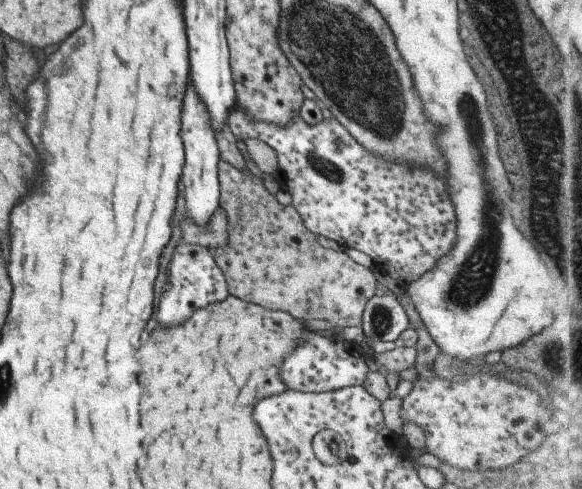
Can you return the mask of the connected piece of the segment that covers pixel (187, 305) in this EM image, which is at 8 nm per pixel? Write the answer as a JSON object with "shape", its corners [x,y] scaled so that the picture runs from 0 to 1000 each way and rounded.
{"shape":[[[311,497],[301,505],[285,575],[290,577],[290,593],[280,595],[270,626],[275,667],[285,673],[320,656],[333,634],[380,618],[393,603],[385,556],[368,534],[364,511],[345,501]]]}

